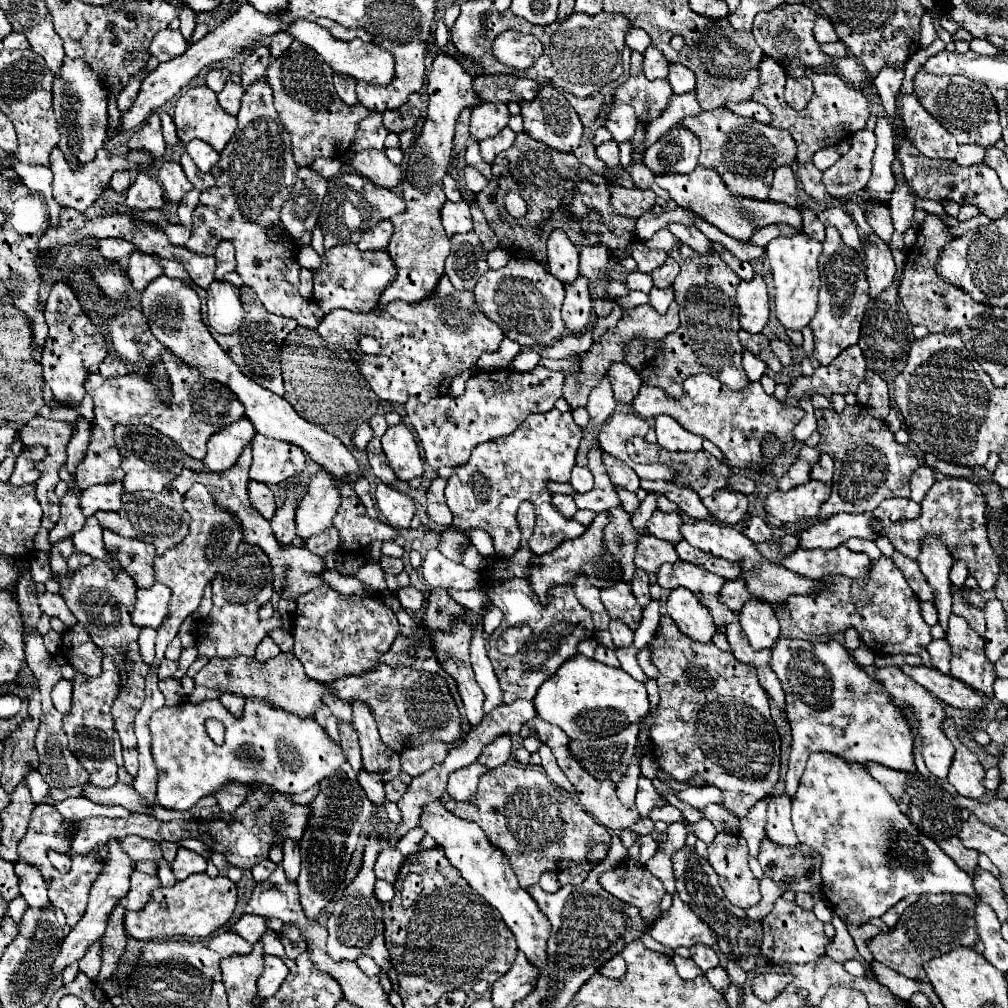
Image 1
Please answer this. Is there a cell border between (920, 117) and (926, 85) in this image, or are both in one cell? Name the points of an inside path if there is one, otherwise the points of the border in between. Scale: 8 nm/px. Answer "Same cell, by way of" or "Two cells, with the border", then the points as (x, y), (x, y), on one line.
Two cells, with the border (913, 91), (919, 96), (920, 104), (950, 134), (956, 137), (959, 145)

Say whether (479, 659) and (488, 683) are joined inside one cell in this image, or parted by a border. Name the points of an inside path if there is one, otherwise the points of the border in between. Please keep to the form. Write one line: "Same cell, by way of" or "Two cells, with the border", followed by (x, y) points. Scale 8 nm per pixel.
Same cell, by way of (485, 671)

